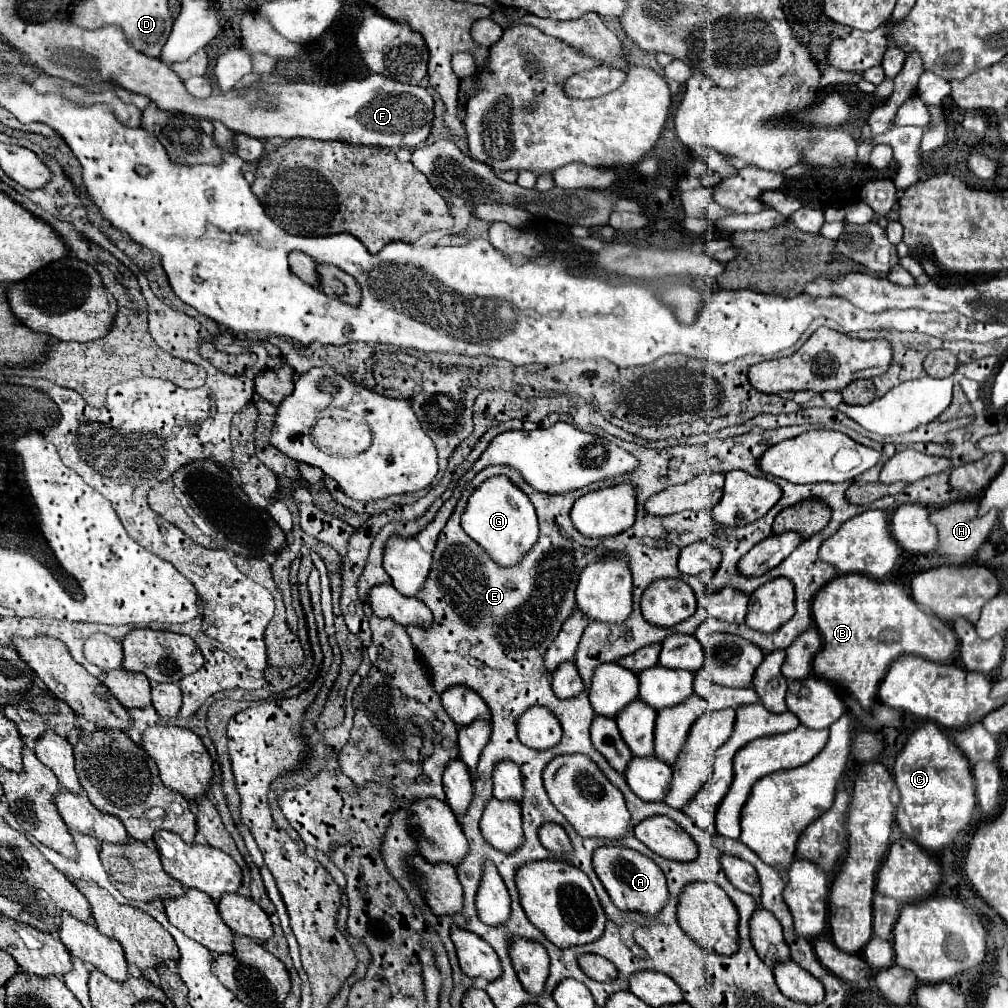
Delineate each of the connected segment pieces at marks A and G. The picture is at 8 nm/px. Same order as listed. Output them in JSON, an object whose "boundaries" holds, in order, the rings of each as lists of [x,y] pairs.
{"boundaries":[[[[602,846],[594,852],[592,866],[610,894],[614,906],[624,912],[640,912],[642,916],[656,916],[668,902],[668,886],[662,870],[646,856],[636,850],[618,848],[618,846]]],[[[494,476],[474,490],[462,514],[462,530],[478,542],[478,546],[498,562],[498,566],[516,566],[516,562],[534,548],[540,534],[530,498],[504,476]]]]}

